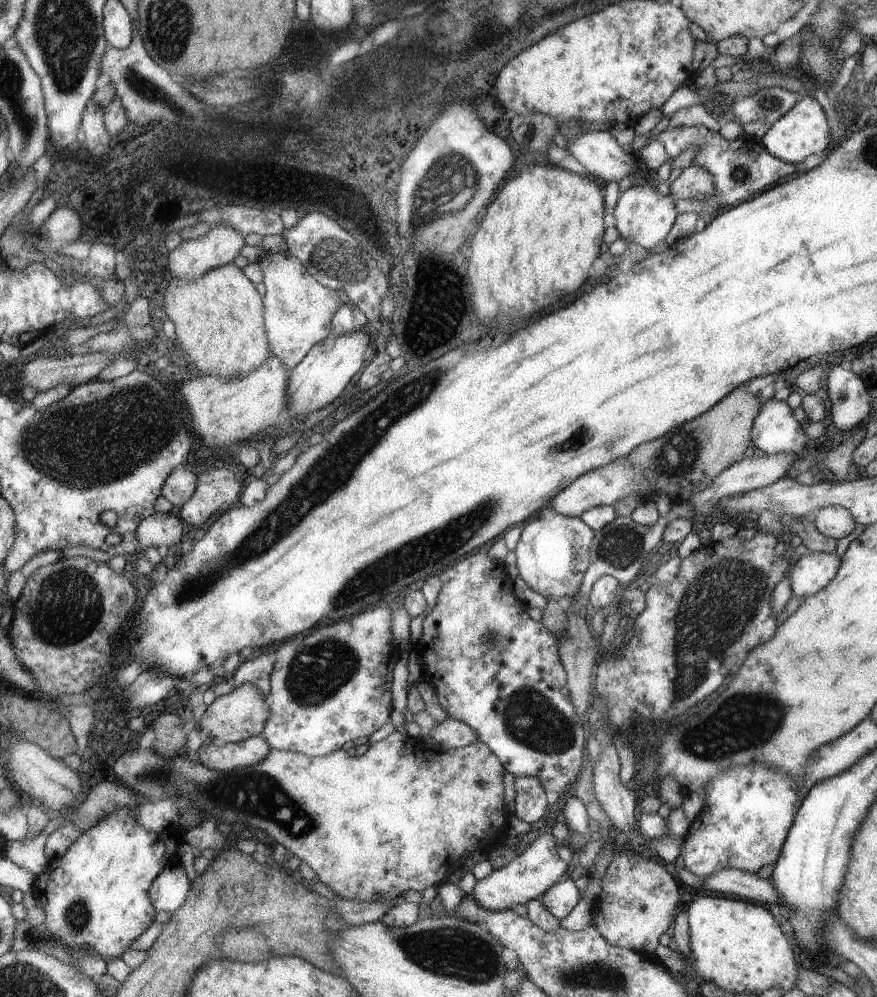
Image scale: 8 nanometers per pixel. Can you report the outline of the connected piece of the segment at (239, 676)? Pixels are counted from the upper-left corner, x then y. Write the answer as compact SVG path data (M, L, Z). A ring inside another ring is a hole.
M263 654L253 660L244 660L232 674L234 686L244 683L253 684L267 697L271 691L271 674L273 671L273 659L269 654Z

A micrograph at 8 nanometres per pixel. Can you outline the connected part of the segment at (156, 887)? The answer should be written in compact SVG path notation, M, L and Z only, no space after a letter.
M180 864L165 868L149 888L149 896L153 907L173 913L184 904L191 884L186 870Z

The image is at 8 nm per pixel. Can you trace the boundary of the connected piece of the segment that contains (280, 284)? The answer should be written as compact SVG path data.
M282 252L263 253L264 256L257 263L263 272L261 285L264 288L269 348L283 365L292 370L314 346L329 338L333 330L333 316L345 303L340 299L338 291L326 288L313 277L298 257Z

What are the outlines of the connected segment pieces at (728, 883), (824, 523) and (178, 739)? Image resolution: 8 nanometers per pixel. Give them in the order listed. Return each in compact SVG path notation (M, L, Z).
M722 869L700 879L701 888L706 892L732 894L742 900L754 900L758 904L781 904L774 885L768 879L761 879L757 874L738 869Z
M830 505L821 508L813 524L818 532L821 532L824 536L832 536L832 538L840 540L856 528L854 519L853 513L849 509L840 505Z
M162 714L151 724L156 734L152 748L161 753L162 756L173 757L186 748L187 734L182 729L184 724L179 716L173 714Z

